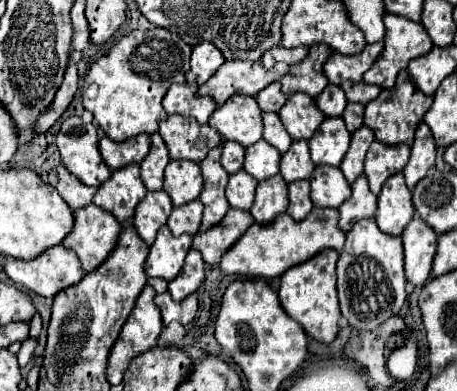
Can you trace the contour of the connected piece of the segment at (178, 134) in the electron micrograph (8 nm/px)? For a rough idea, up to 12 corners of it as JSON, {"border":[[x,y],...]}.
{"border":[[197,119],[159,121],[169,157],[203,161],[223,137]]}

